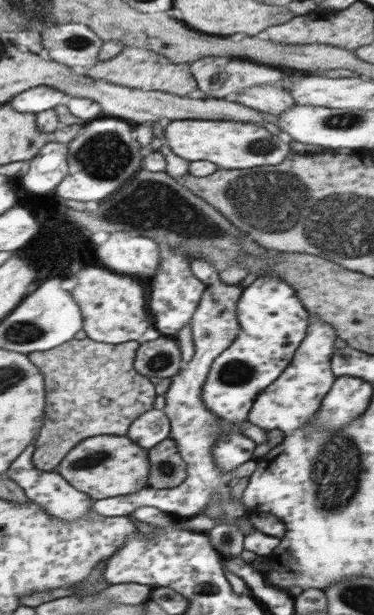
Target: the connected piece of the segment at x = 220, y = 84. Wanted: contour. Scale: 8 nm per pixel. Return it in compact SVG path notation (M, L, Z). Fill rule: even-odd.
M204 57L189 64L190 73L198 77L198 89L208 97L226 97L228 93L240 93L254 85L279 84L283 73L264 65L256 65L242 59ZM194 69L194 71L190 71ZM214 77L214 87L212 87Z

